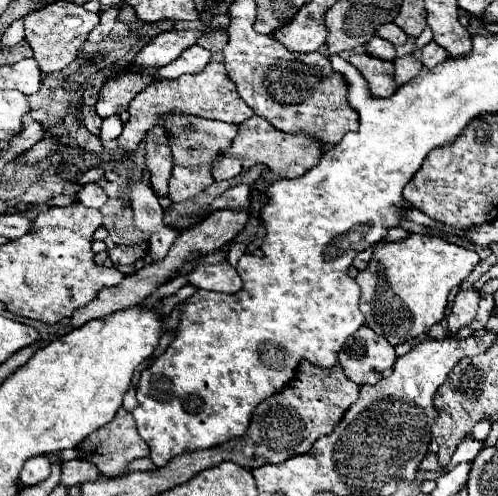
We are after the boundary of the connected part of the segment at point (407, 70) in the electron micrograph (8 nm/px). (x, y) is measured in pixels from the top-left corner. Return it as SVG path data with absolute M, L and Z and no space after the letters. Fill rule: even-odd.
M404 55L404 57L398 57L394 61L394 67L396 67L396 83L398 85L404 85L408 83L412 77L418 75L418 71L424 67L414 55Z

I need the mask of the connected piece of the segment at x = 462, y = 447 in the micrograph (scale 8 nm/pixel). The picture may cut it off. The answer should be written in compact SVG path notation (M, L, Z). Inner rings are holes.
M466 437L466 439L456 447L450 463L442 469L442 473L448 473L448 471L450 471L452 467L456 467L458 463L472 463L474 457L480 453L480 449L482 449L482 443L480 443L480 441L476 441L476 439L472 439L472 437Z

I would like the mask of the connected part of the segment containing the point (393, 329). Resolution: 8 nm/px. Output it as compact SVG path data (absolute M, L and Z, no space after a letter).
M410 233L396 243L374 247L368 267L356 277L356 283L362 287L360 311L366 317L366 325L392 345L406 341L414 343L444 317L450 291L458 289L478 261L480 257L472 249L464 249L440 237L418 233Z

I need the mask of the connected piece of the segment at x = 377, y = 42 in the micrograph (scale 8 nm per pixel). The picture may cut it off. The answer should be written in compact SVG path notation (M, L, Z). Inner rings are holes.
M374 37L374 39L368 43L366 51L368 51L370 55L378 57L378 59L384 59L384 61L394 61L394 59L396 59L396 49L394 49L394 45L388 43L388 41L384 41L384 39L380 39L380 37Z

